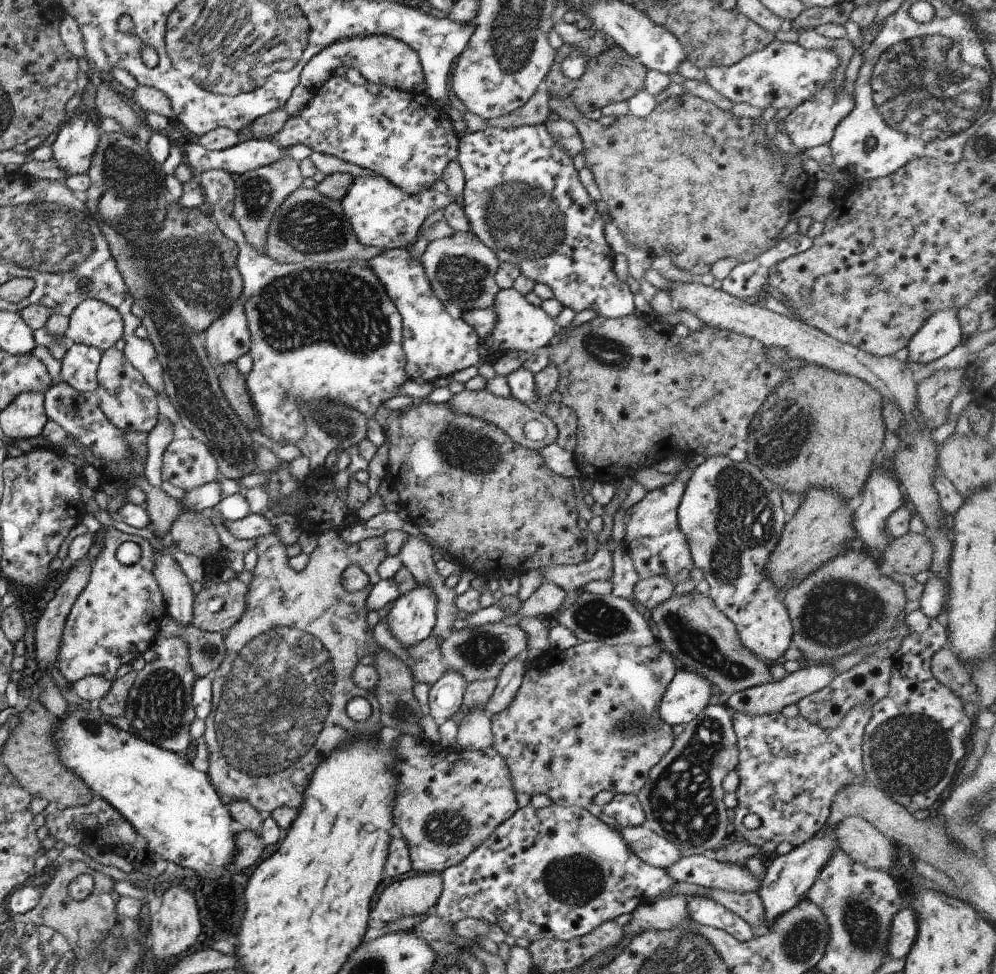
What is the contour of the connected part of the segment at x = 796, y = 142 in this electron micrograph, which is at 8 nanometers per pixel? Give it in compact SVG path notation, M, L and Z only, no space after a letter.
M830 81L819 87L811 98L800 102L780 124L791 144L801 152L819 145L827 145L837 123L853 108L852 96L843 89L835 93Z

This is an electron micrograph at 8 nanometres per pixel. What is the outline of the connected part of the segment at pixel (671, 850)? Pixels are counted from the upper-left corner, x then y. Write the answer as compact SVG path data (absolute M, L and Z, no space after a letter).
M625 827L619 830L619 834L631 852L648 865L665 870L671 863L685 857L668 839L657 836L647 827Z

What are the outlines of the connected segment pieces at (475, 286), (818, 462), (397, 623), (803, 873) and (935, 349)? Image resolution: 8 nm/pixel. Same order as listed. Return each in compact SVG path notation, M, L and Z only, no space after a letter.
M453 232L449 237L429 241L419 260L434 296L451 317L459 316L467 310L493 306L495 294L499 292L494 282L498 259L473 232Z
M805 363L802 367L789 370L786 377L773 389L762 402L762 405L753 415L752 421L749 423L747 438L743 441L742 446L746 452L745 458L740 462L749 462L755 468L758 468L777 488L787 490L787 492L795 492L799 496L804 496L804 492L811 487L829 487L842 496L847 502L849 498L859 494L862 489L864 480L868 472L873 468L873 458L875 454L881 450L881 442L883 433L886 431L882 419L883 398L878 390L869 386L860 378L838 373L814 363Z
M416 585L393 602L385 615L387 628L403 649L409 648L432 634L436 610L433 590L429 590L429 586Z
M825 827L821 828L809 840L793 847L787 854L778 855L773 859L769 867L766 868L756 892L762 903L766 927L771 927L779 916L787 913L803 899L803 896L811 888L817 873L829 858L831 849L835 847L837 846L834 828Z
M945 309L926 318L908 341L908 359L919 363L929 362L965 342L956 312L955 309Z

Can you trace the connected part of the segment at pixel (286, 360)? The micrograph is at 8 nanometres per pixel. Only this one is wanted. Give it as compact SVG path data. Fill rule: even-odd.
M213 169L195 176L202 190L204 202L209 204L212 222L225 236L235 240L238 256L236 268L243 290L240 298L247 330L250 334L248 356L252 359L251 372L244 378L251 404L257 412L259 432L275 444L295 445L305 432L299 402L327 398L335 404L359 410L367 419L386 400L397 396L399 386L407 380L405 356L402 350L402 321L395 304L389 300L383 284L363 260L343 260L333 263L303 261L277 263L253 250L231 218L234 180L225 170Z

